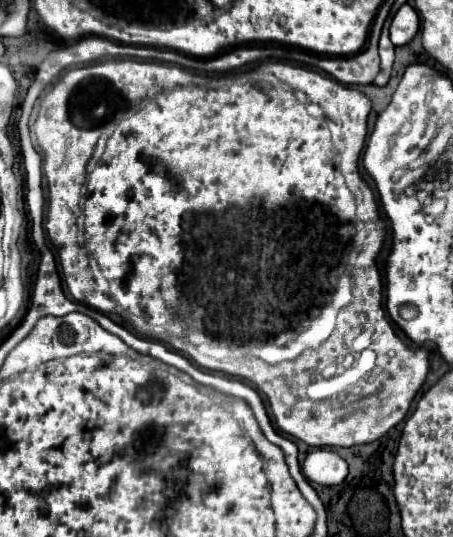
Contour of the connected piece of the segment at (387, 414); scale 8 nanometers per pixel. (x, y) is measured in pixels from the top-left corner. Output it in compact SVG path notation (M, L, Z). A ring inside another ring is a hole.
M106 56L106 58L100 58L100 60L94 60L94 62L88 62L88 64L78 64L78 66L68 66L68 68L64 68L64 70L62 70L62 72L60 72L60 74L58 74L58 76L56 76L56 78L54 78L54 80L52 80L52 82L50 82L50 84L48 84L48 86L46 86L46 88L44 88L44 90L42 90L42 92L40 92L40 96L38 96L38 98L36 98L36 102L34 102L34 106L32 106L32 112L30 112L30 118L28 118L28 130L30 130L30 140L32 140L32 144L34 144L34 148L36 148L36 152L38 152L38 154L40 154L40 160L42 160L42 164L43 164L43 165L42 165L42 168L40 168L40 170L42 170L42 182L41 182L41 186L42 186L42 189L43 189L43 193L44 193L44 198L45 198L45 202L46 202L46 203L47 203L47 205L46 205L46 211L47 211L47 212L46 212L46 220L45 220L45 224L44 224L44 225L45 225L45 231L46 231L46 234L47 234L47 238L48 238L48 240L49 240L49 241L50 241L50 243L51 243L51 245L53 245L53 246L54 246L54 247L55 247L55 248L56 248L56 249L58 249L58 256L60 256L60 266L62 266L62 276L64 276L64 282L66 282L66 286L68 286L68 292L70 292L70 294L72 294L72 296L74 296L74 300L78 300L78 302L82 302L82 304L88 304L88 306L92 306L92 308L96 308L96 310L100 310L100 312L108 312L108 313L115 313L115 314L109 314L109 317L110 317L110 318L111 318L111 319L112 319L112 321L114 321L114 322L115 322L115 323L117 323L117 324L120 324L120 325L123 325L123 327L125 327L125 328L126 328L126 329L127 329L127 330L128 330L128 331L130 331L130 332L132 332L132 333L134 333L134 334L136 334L136 335L138 335L138 333L139 333L139 336L141 336L141 337L145 337L145 338L149 338L149 339L153 339L153 340L156 340L156 341L159 341L159 342L160 342L160 344L164 344L164 346L166 346L166 348L168 348L168 350L172 350L172 352L178 352L178 354L180 354L180 356L184 356L184 358L186 358L186 360L188 360L188 362L190 362L190 364L192 364L192 366L196 366L196 368L200 368L200 370L204 370L204 372L210 372L210 374L220 374L220 376L226 376L226 378L234 378L234 380L240 380L240 382L244 382L244 384L246 384L246 386L250 386L250 388L254 388L254 392L258 392L258 396L260 396L260 400L262 400L262 404L264 404L264 408L266 408L266 414L268 414L268 418L270 418L270 422L272 422L272 426L274 426L274 430L276 430L276 431L278 431L278 434L282 434L282 435L283 435L283 434L284 434L284 433L286 433L286 434L288 434L288 435L290 435L290 436L294 436L294 439L297 439L297 440L301 440L301 441L302 441L302 442L306 442L306 444L308 444L308 446L316 446L316 448L322 448L322 446L342 446L342 448L352 448L352 446L358 446L358 444L370 444L370 442L374 442L374 440L378 440L378 438L382 438L382 436L384 436L384 434L386 434L386 432L388 432L388 430L390 430L390 428L394 428L394 426L396 426L396 424L398 424L398 422L402 422L402 420L404 420L404 416L406 416L406 414L408 414L408 410L410 410L410 404L412 404L412 398L414 398L414 396L416 396L416 392L418 392L418 390L420 390L420 388L422 388L422 384L424 384L424 380L426 380L426 374L428 374L428 354L430 354L430 352L428 352L428 348L424 348L424 346L418 346L418 348L414 348L414 346L412 346L412 348L410 348L410 346L408 346L408 344L406 344L406 342L404 342L404 340L400 340L400 338L398 338L398 336L396 336L396 334L394 334L394 328L392 328L392 324L390 324L390 322L388 322L388 318L386 318L386 314L384 314L384 308L382 308L382 276L380 276L380 270L378 270L378 264L376 264L376 254L378 254L378 252L380 252L380 250L382 250L382 246L384 246L384 240L386 240L386 224L384 224L384 222L382 222L382 218L380 218L380 212L378 212L378 204L376 204L376 200L374 200L374 192L372 192L372 188L370 188L370 186L368 186L368 182L366 182L366 180L362 180L362 178L360 178L360 172L358 172L358 158L360 158L360 150L362 150L362 148L364 148L364 147L365 147L365 142L366 142L366 138L367 138L367 135L368 135L368 115L369 115L369 114L370 114L370 108L372 108L372 102L370 102L370 98L368 98L368 96L366 96L366 94L362 94L362 92L360 92L360 90L356 90L356 88L352 88L352 86L342 86L342 84L340 84L340 82L336 82L336 80L332 80L332 78L328 78L328 76L322 76L322 74L320 74L320 72L314 72L314 70L306 70L306 68L298 68L298 66L294 66L294 65L291 65L291 64L286 64L286 63L284 63L284 62L280 62L280 61L277 61L277 60L276 60L276 61L271 61L271 60L267 60L267 61L264 61L264 62L263 62L263 63L261 63L261 64L259 64L259 65L258 65L258 67L256 67L256 68L255 68L255 69L251 69L251 70L247 70L247 71L244 71L244 72L229 72L229 73L225 73L225 74L222 74L222 75L219 75L219 76L210 76L210 86L209 86L209 87L207 87L207 88L204 88L204 87L201 87L201 86L200 86L200 85L193 85L193 84L191 84L191 85L189 85L189 84L190 84L190 82L194 82L194 74L192 74L192 72L184 72L184 70L186 70L186 68L180 68L180 66L174 66L174 64L164 64L164 62L134 62L134 60L122 60L122 58L126 58L126 57L128 57L128 58L130 58L130 56ZM126 88L136 88L136 98L131 98L131 97L130 97L130 98L126 98ZM99 143L100 143L100 144L101 144L101 143L103 143L103 145L102 145L102 146L104 146L104 152L103 152L103 153L102 153L102 155L100 155L100 154L97 154L97 155L94 155L94 152L93 152L93 154L92 154L92 150L94 150L94 146L97 146L97 145L98 145L98 146L99 146L99 145L100 145L100 144L99 144ZM83 186L84 186L84 187L86 187L86 188L87 188L87 192L86 192L86 199L83 199L83 198L82 198L82 196L81 196L81 200L80 200L80 194L81 194L81 189L82 189L82 187L83 187ZM356 200L358 200L358 222L362 222L362 224L366 224L366 248L364 248L364 250L362 250L362 262L360 262L360 264L358 264L358 266L356 266L356 268L350 268L350 267L348 267L348 252L350 252L350 250L352 250L352 248L354 248L354 238L356 238L356 228L354 228L354 220L356 220ZM78 226L79 226L79 227L84 227L84 232L86 232L86 242L84 242L84 243L79 243L79 242L78 242L78 237L77 237L77 240L76 240L76 234L79 234L79 228L78 228ZM86 251L87 251L87 252L88 252L88 254L89 254L89 255L90 255L90 257L91 257L91 259L92 259L92 260L93 260L93 261L95 261L95 262L96 262L96 264L98 264L98 268L100 268L100 272L102 272L102 276L104 276L104 278L106 278L106 280L108 280L108 284L109 284L109 287L108 287L108 292L105 292L105 293L106 293L106 294L104 294L104 292L100 292L100 290L98 290L98 288L96 288L96 284L94 284L94 282L90 282L90 276L88 276L88 274L86 274L86 268L88 268L88 254L86 254ZM332 270L333 270L333 272L335 272L335 274L336 274L336 275L335 275L335 276L336 276L336 284L335 284L335 288L334 288L334 290L333 290L333 298L332 298L332 299L331 299L331 300L330 300L330 292L332 292L332 290L326 290L326 284L323 284L323 283L324 283L324 282L323 282L323 281L324 281L324 280L330 280L330 276L328 276L328 272L329 272L329 273L332 273Z

